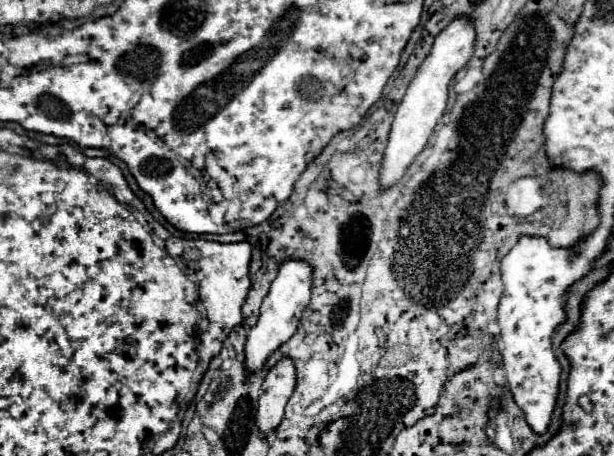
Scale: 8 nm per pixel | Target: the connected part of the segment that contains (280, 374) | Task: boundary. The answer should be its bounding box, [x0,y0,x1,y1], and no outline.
[255,358,295,440]

